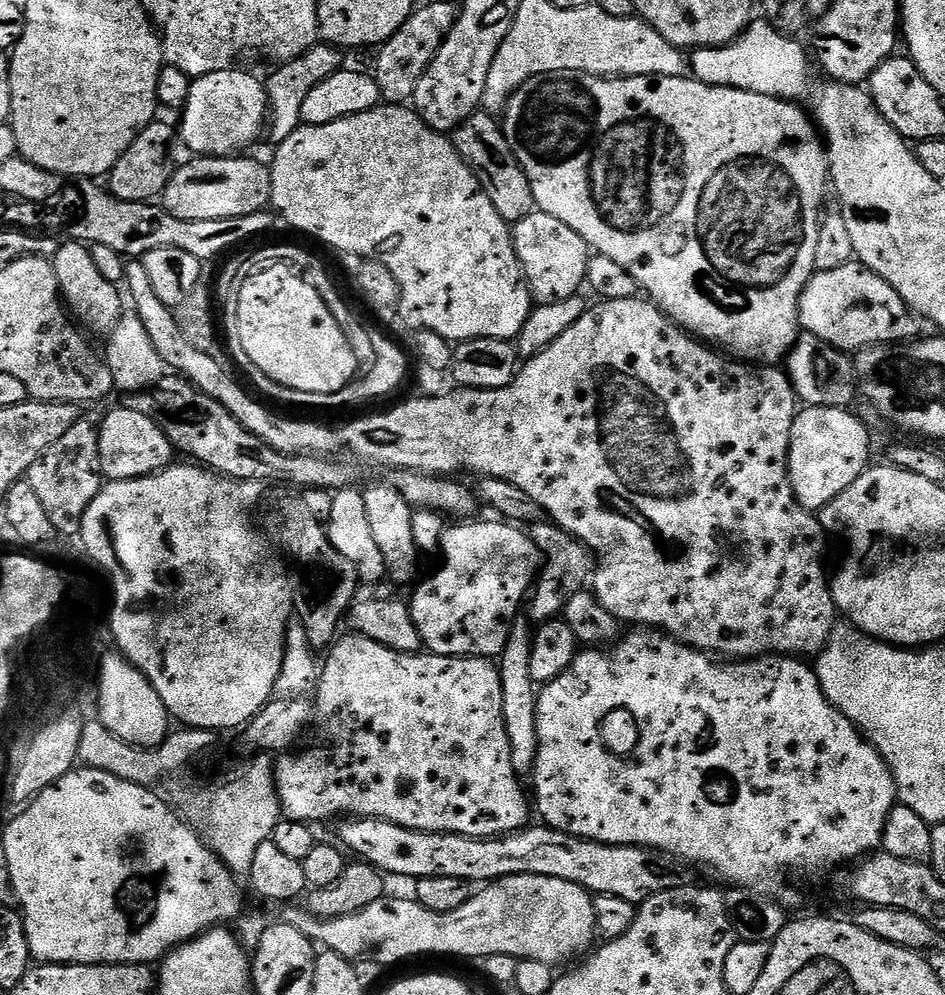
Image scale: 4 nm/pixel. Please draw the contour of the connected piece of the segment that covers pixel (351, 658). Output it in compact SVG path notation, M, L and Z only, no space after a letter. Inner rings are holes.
M363 638L333 643L327 653L328 661L319 673L319 688L314 697L314 732L316 745L300 752L296 757L284 754L275 761L276 793L280 799L282 816L294 824L317 826L323 820L340 818L367 818L388 821L411 832L440 832L443 836L464 836L471 840L496 840L511 836L529 827L530 800L524 797L521 777L514 770L510 738L502 714L502 682L500 669L484 658L437 658L431 654L405 654L393 648L383 648Z

